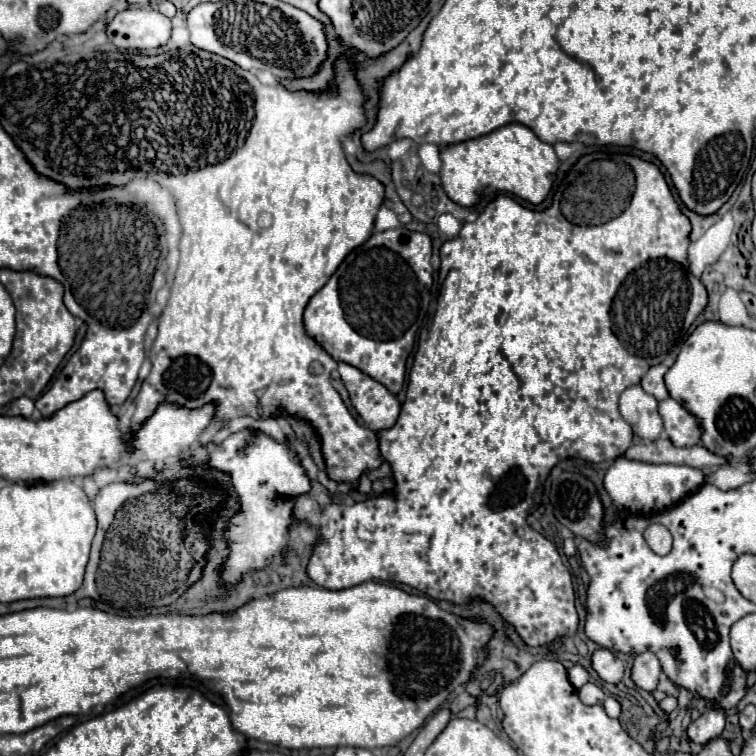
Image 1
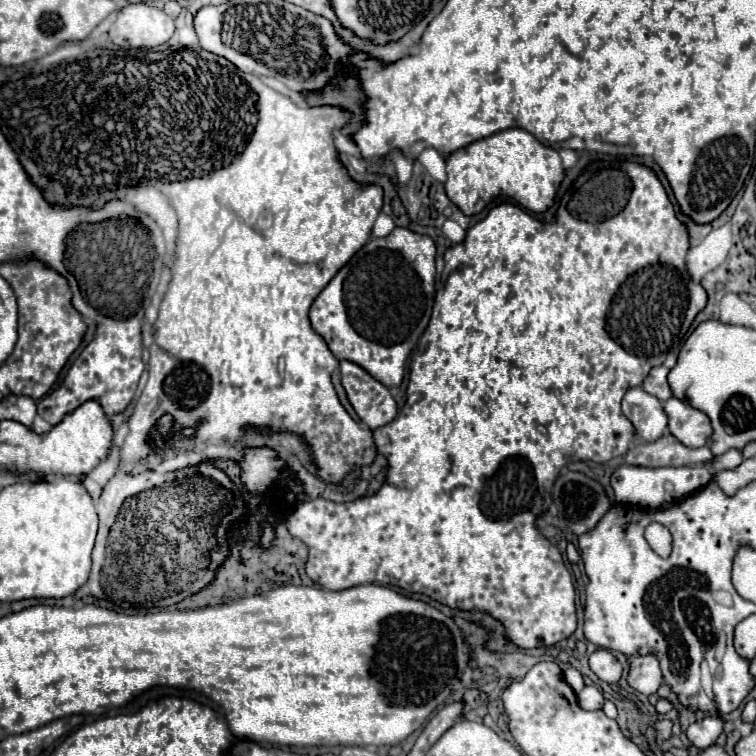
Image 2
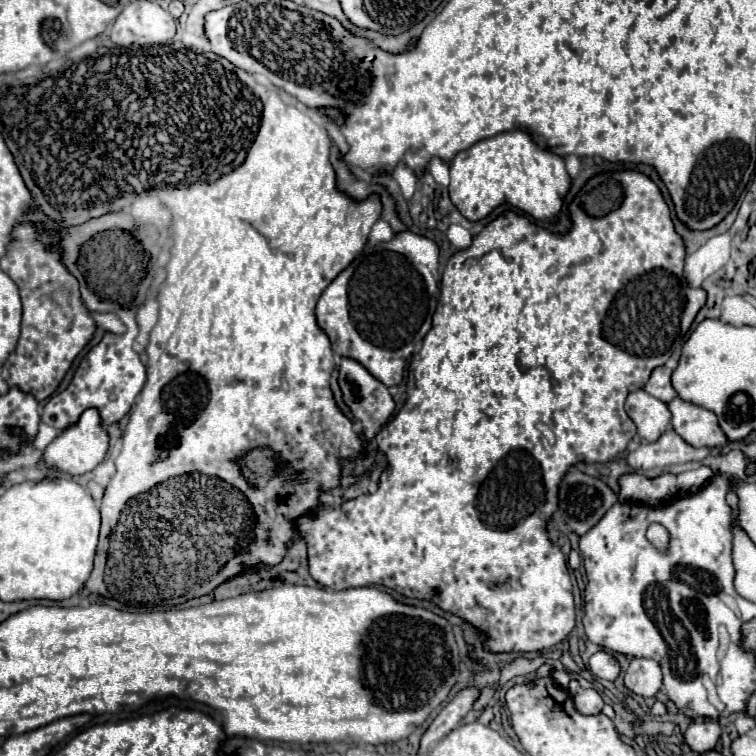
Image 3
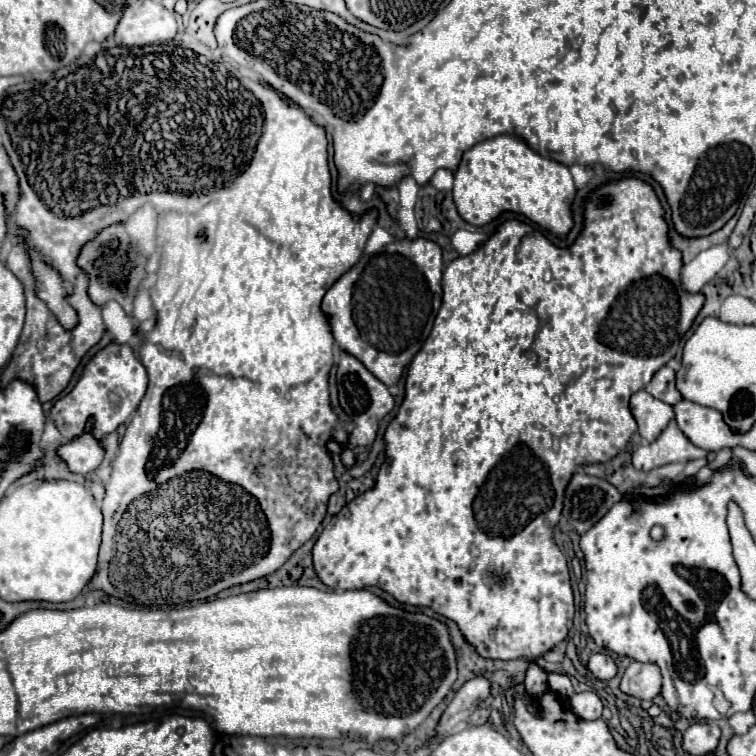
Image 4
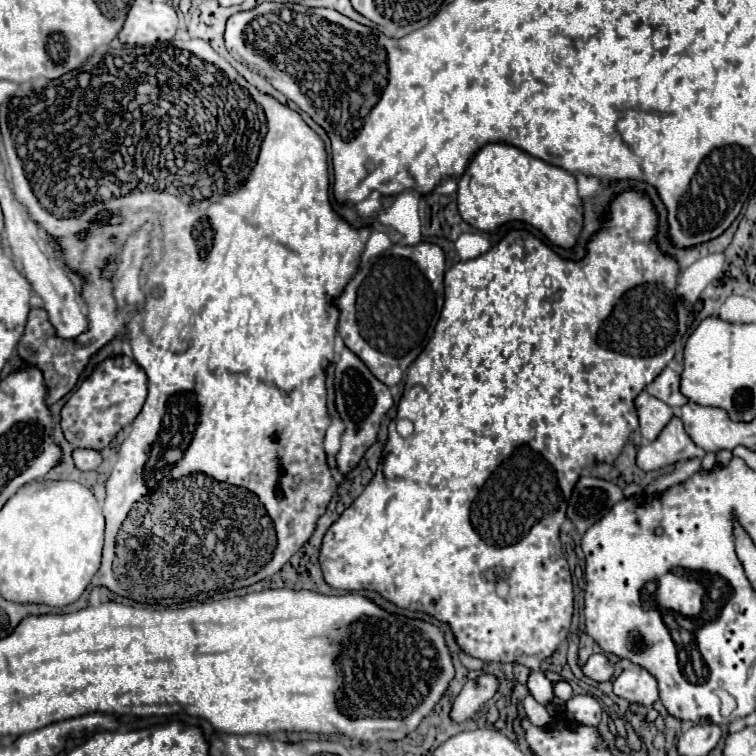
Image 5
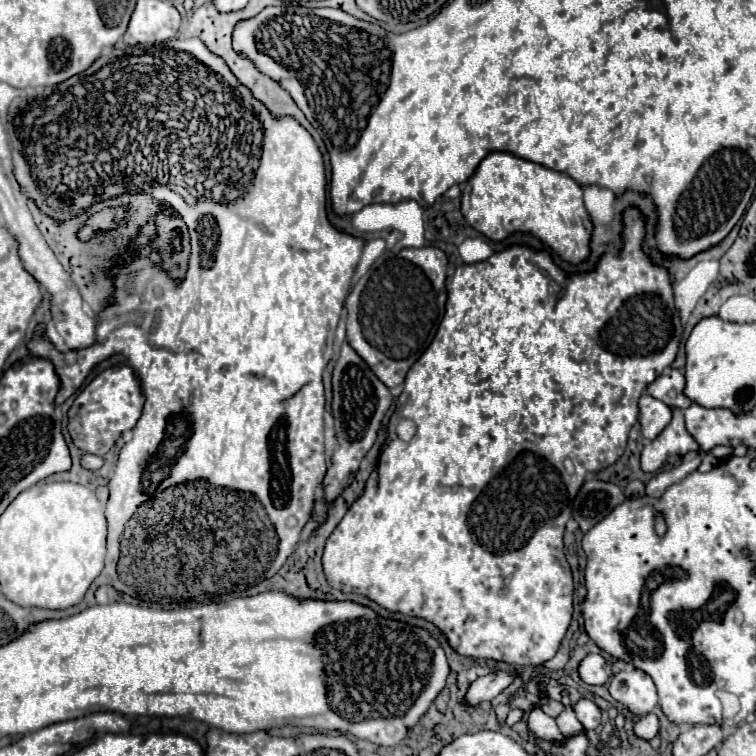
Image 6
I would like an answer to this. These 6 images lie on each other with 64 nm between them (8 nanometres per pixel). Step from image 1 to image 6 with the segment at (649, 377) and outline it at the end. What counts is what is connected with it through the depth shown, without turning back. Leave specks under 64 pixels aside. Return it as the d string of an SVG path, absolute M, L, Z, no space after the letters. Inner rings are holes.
M666 368L652 384L648 384L648 394L662 400L664 404L668 404L670 408L688 408L692 402L684 396L684 376L674 370L674 368Z

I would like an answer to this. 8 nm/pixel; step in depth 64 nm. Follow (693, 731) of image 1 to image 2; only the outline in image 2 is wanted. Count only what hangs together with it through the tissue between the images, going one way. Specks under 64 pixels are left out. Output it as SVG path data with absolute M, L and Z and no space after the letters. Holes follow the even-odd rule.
M712 714L712 716L706 716L706 718L690 724L686 730L686 736L694 746L704 750L718 740L718 736L722 734L722 728L724 728L724 720L716 714Z

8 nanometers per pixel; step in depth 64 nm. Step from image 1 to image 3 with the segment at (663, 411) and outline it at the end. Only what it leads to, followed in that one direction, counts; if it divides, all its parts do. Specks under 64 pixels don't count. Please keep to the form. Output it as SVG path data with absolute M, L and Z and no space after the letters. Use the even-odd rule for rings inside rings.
M680 398L668 402L668 410L672 412L672 428L684 438L684 442L708 448L720 448L722 444L728 444L726 436L718 428L716 416L710 410Z

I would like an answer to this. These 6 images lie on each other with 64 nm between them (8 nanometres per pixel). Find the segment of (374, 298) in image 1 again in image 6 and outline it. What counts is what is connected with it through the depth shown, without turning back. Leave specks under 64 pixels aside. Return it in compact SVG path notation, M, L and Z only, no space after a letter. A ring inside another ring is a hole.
M434 246L402 248L398 254L386 252L344 300L348 310L346 340L388 388L404 382L406 372L438 330L446 304L446 266L446 254Z

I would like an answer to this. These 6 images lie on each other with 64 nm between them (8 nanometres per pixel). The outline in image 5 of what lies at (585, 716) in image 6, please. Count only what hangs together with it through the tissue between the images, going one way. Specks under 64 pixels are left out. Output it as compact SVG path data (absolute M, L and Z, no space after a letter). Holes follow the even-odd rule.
M578 694L572 696L566 702L566 710L576 718L576 722L586 724L586 726L598 726L600 724L600 716L602 716L602 706L600 702L590 696L590 694Z

